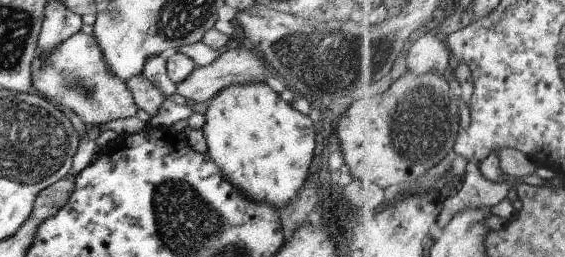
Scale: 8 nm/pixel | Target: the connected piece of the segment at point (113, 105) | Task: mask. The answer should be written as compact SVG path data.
M80 30L48 53L41 53L38 60L35 56L30 83L43 98L76 114L85 125L84 132L90 136L105 130L105 126L109 126L109 122L117 122L117 118L133 118L137 114L138 108L126 88L126 81L110 73L93 35Z

